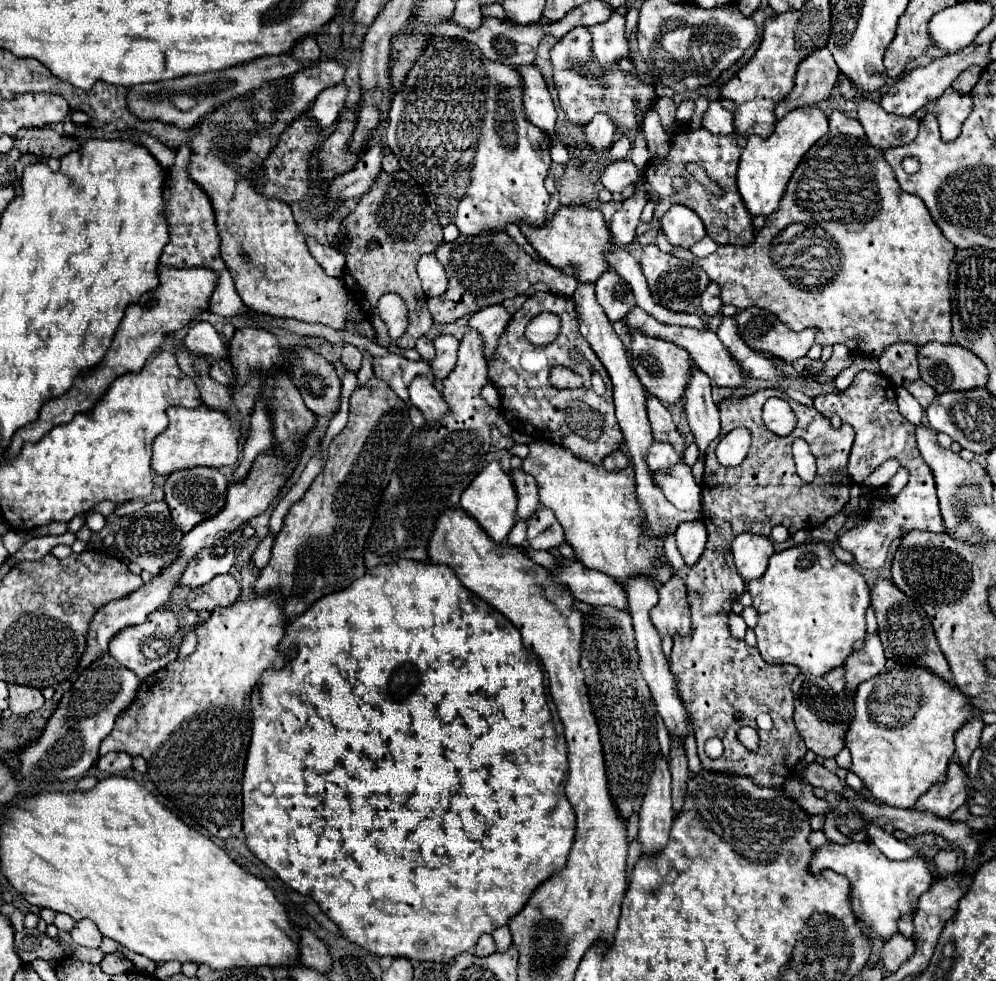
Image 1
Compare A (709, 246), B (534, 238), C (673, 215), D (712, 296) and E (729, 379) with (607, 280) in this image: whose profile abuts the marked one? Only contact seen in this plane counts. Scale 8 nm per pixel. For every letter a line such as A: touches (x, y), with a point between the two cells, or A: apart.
A: apart
B: touches (600, 275)
C: apart
D: apart
E: touches (629, 310)

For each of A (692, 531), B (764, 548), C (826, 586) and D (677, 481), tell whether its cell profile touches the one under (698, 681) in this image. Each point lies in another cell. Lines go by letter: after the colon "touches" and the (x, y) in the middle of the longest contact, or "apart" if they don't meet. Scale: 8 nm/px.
A: touches (706, 541)
B: touches (732, 556)
C: touches (776, 663)
D: touches (701, 499)

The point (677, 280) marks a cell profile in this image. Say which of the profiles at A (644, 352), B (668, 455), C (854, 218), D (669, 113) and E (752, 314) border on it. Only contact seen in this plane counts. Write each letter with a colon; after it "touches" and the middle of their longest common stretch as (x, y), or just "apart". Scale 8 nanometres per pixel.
A: apart
B: apart
C: touches (694, 263)
D: apart
E: apart

